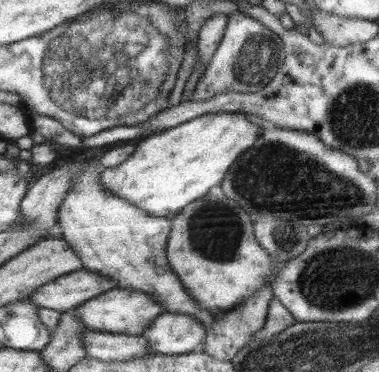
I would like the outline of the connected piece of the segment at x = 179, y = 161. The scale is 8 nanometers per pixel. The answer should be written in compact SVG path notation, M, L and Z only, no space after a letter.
M213 112L213 114L197 116L179 126L155 133L155 136L149 136L138 144L125 162L116 168L106 168L102 172L103 186L115 192L115 196L143 208L151 216L167 216L167 218L175 216L193 200L211 192L213 186L219 186L239 156L257 141L261 135L261 128L254 119L259 121L247 112Z

